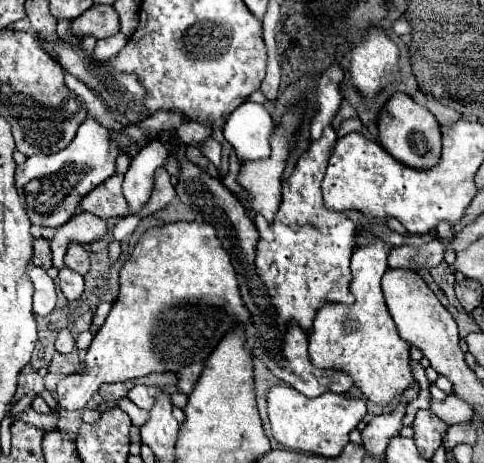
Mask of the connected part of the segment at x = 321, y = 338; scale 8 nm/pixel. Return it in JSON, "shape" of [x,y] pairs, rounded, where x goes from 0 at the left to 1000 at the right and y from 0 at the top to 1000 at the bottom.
{"shape":[[[771,512],[767,525],[729,542],[725,633],[733,637],[733,654],[667,659],[655,672],[647,715],[638,724],[638,771],[647,788],[663,797],[688,793],[717,801],[750,853],[783,875],[800,875],[816,853],[857,827],[845,797],[849,745],[824,728],[787,629],[787,603],[800,585],[804,542],[808,529],[783,512]]]}

